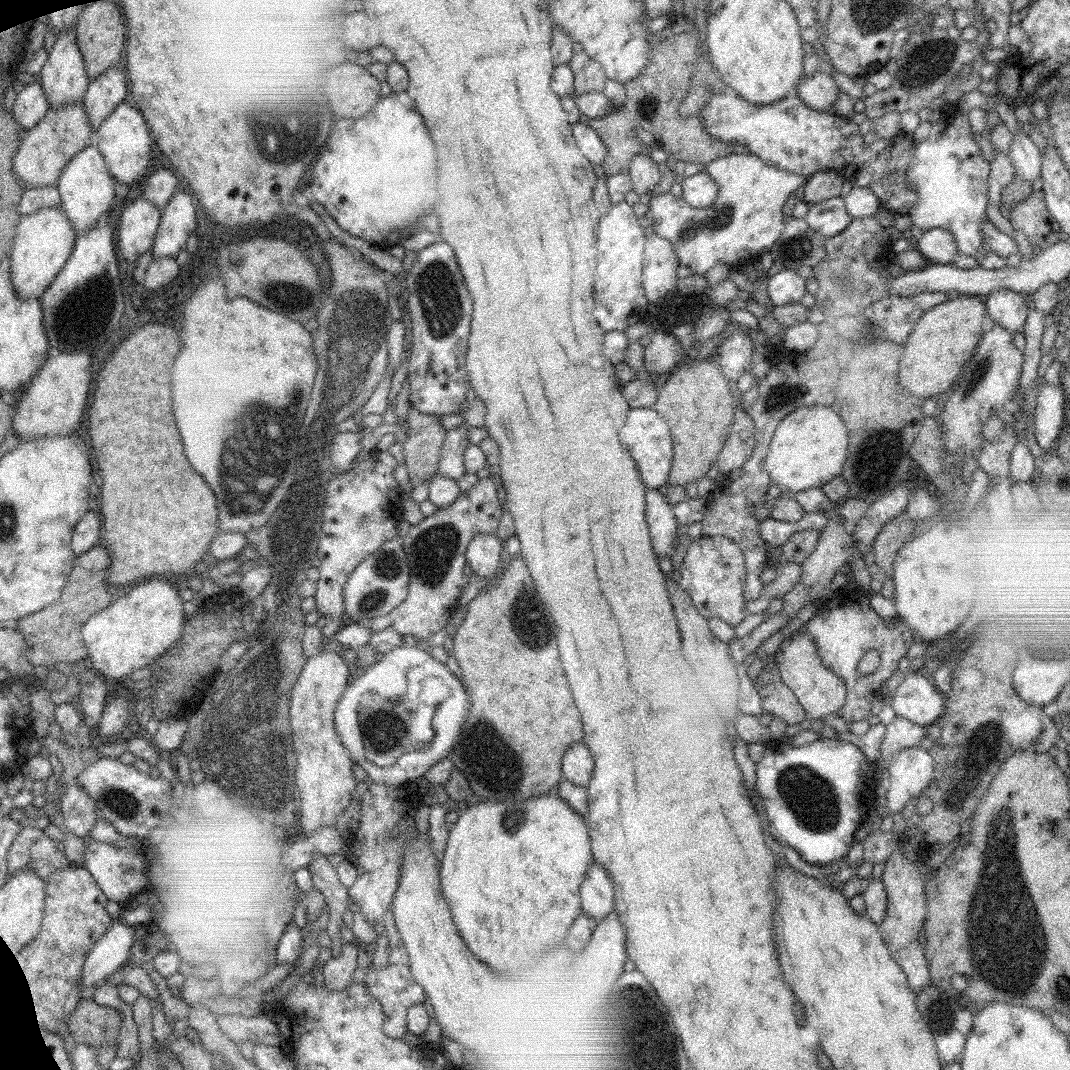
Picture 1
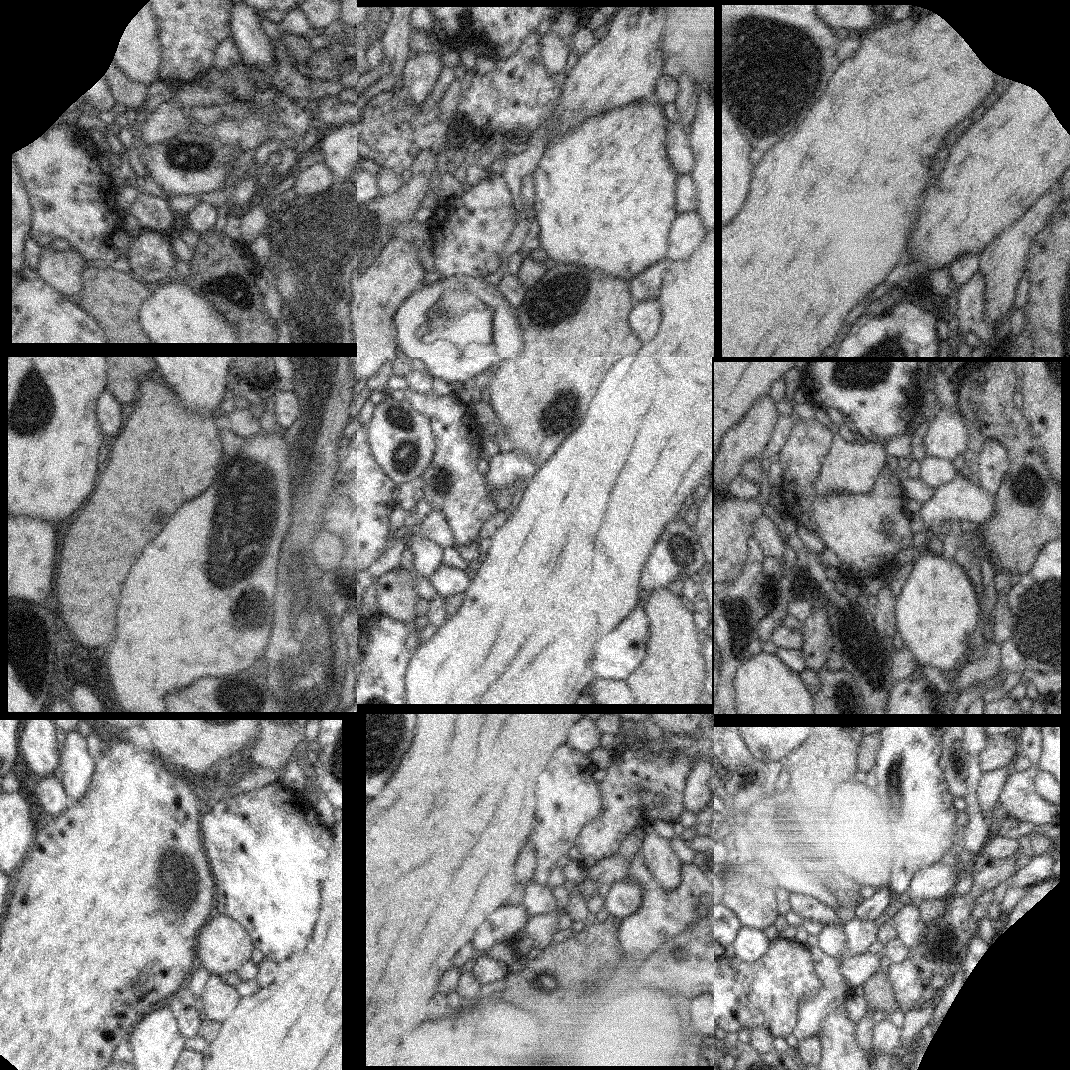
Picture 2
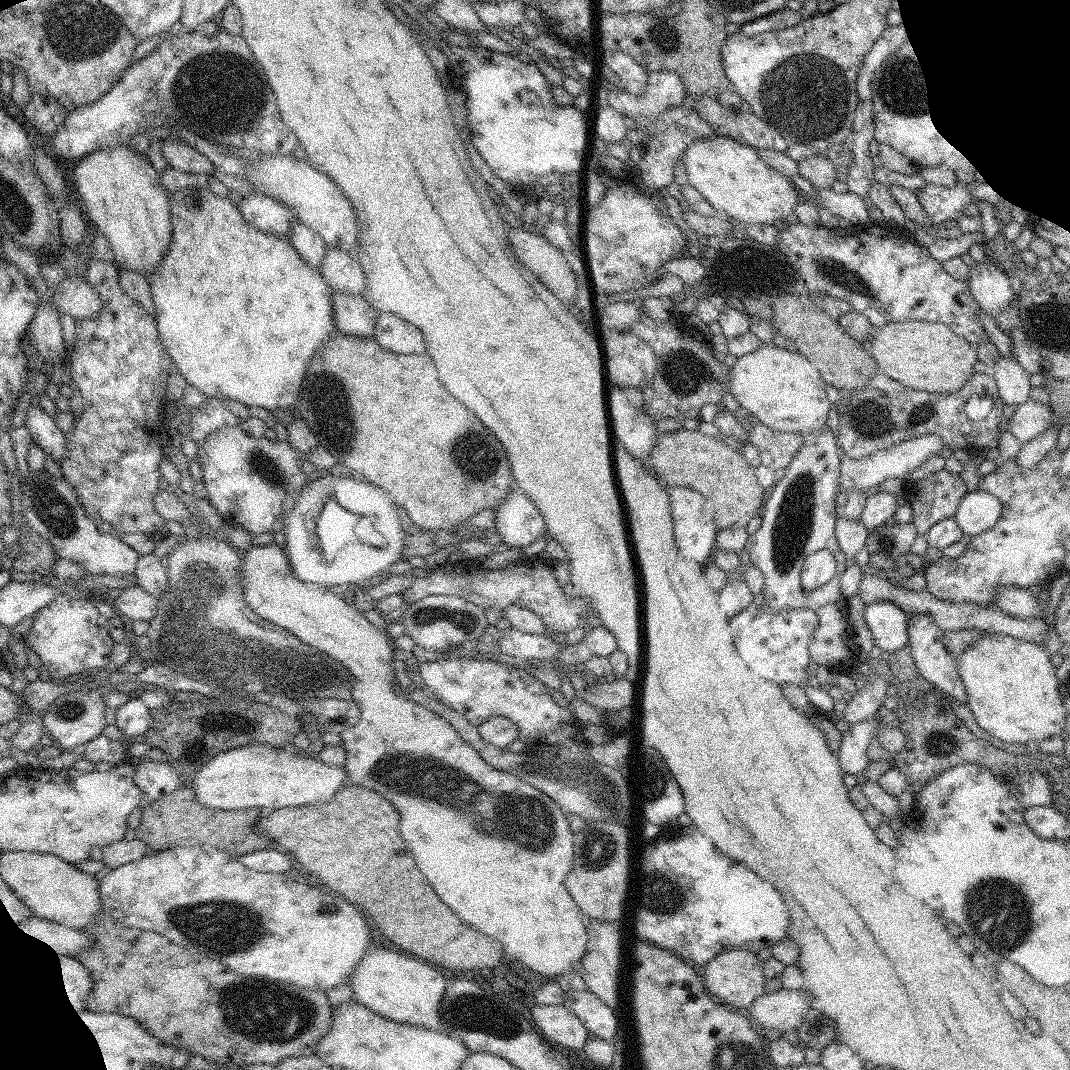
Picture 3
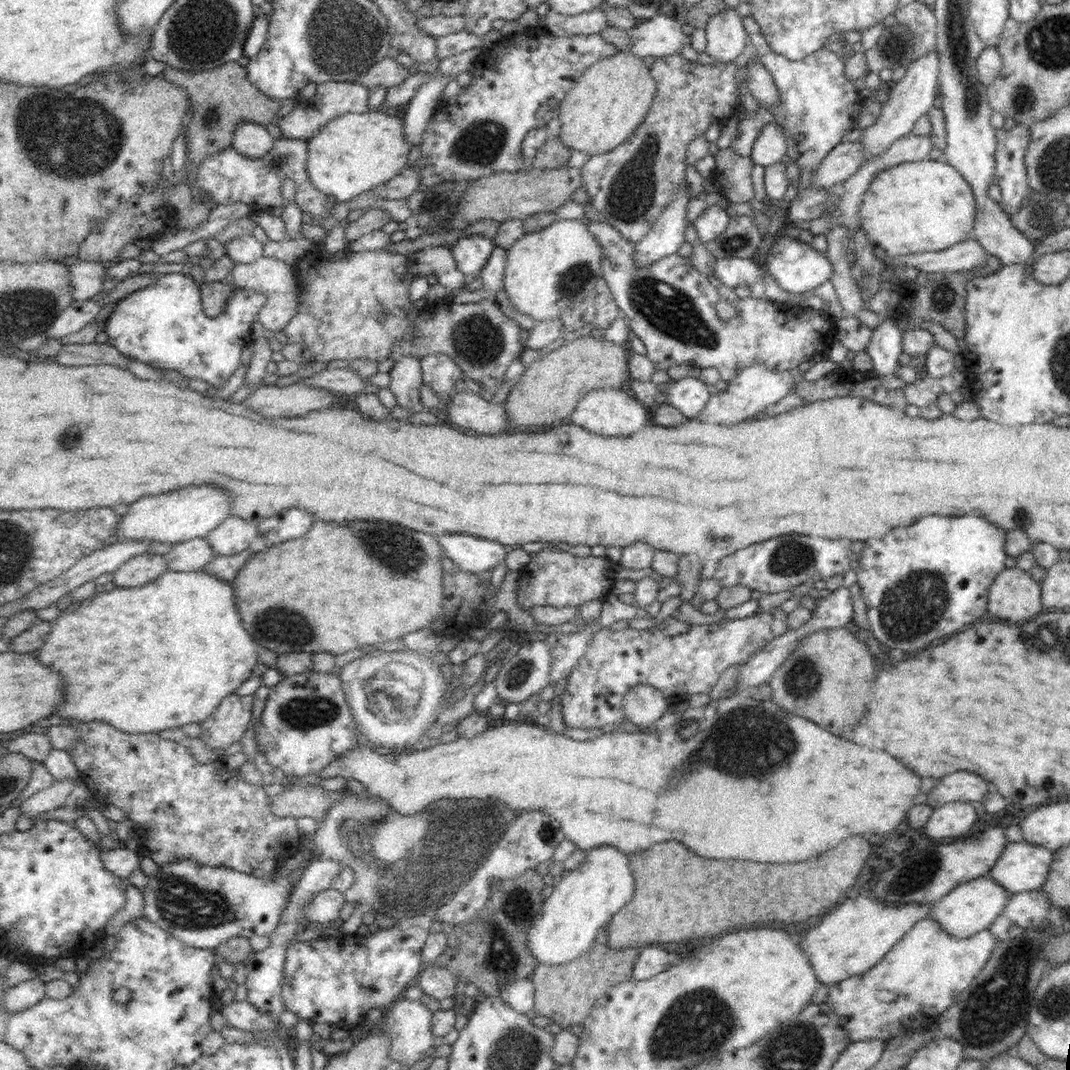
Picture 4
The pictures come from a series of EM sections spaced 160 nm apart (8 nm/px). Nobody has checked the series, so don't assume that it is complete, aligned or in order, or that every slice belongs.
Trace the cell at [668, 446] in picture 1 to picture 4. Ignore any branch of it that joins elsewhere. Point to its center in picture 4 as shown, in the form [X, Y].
[607, 412]

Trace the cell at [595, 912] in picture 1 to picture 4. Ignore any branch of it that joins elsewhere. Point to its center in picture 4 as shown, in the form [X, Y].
[233, 536]

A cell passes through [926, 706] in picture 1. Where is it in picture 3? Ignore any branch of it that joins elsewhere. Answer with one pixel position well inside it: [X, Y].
[665, 89]

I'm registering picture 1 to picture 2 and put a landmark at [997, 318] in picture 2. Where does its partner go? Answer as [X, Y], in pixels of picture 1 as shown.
[906, 882]

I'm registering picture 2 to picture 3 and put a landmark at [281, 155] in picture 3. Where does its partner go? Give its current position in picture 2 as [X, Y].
[751, 155]

